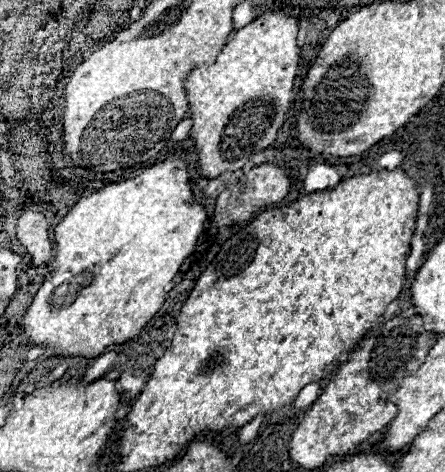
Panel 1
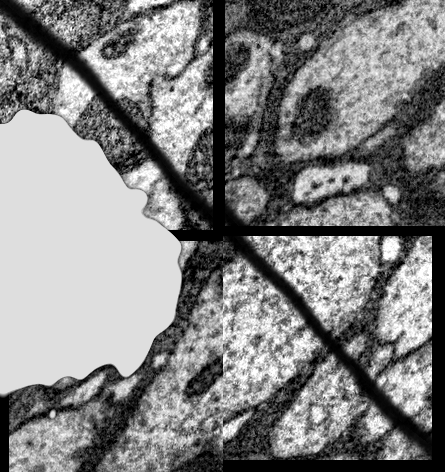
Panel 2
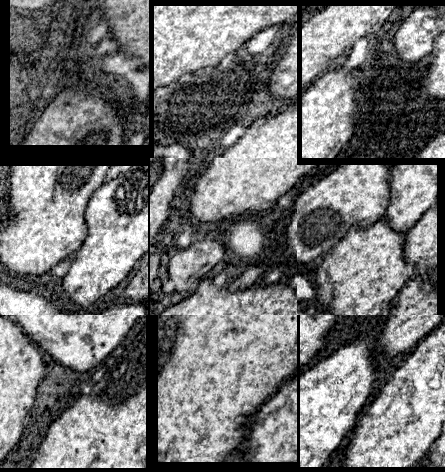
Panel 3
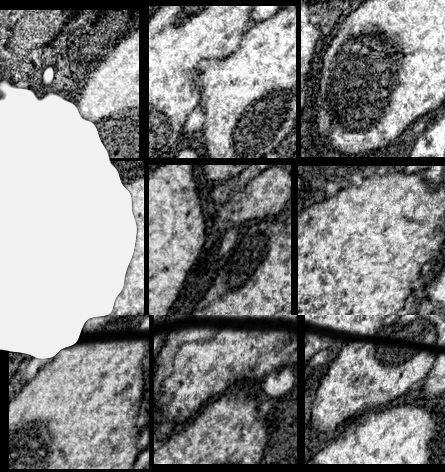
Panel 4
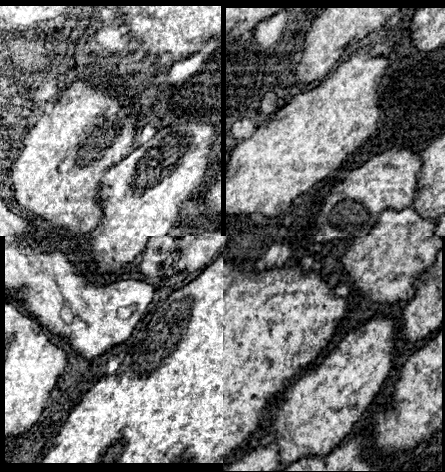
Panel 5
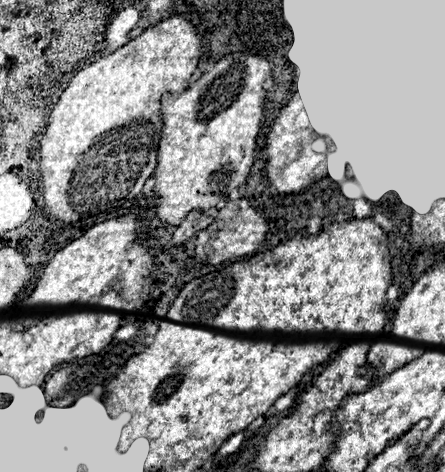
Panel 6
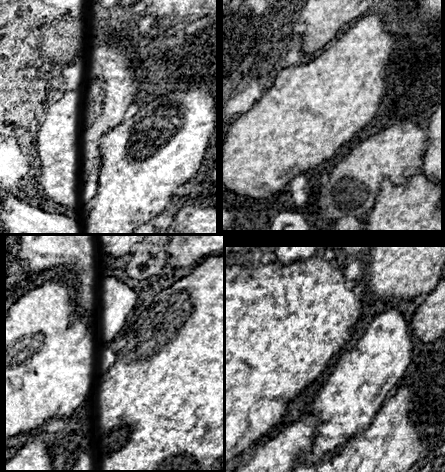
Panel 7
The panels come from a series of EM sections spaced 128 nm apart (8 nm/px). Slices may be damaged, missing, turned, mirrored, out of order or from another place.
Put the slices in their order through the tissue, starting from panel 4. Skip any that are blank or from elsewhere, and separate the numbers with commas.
4, 1, 2, 6, 7, 5, 3

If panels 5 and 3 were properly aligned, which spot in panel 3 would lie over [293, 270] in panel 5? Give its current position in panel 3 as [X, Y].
[296, 271]

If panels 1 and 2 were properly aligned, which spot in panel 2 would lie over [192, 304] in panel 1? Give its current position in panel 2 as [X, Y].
[213, 296]

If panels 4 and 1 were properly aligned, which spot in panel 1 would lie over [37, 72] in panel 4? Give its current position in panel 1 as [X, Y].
[47, 55]

